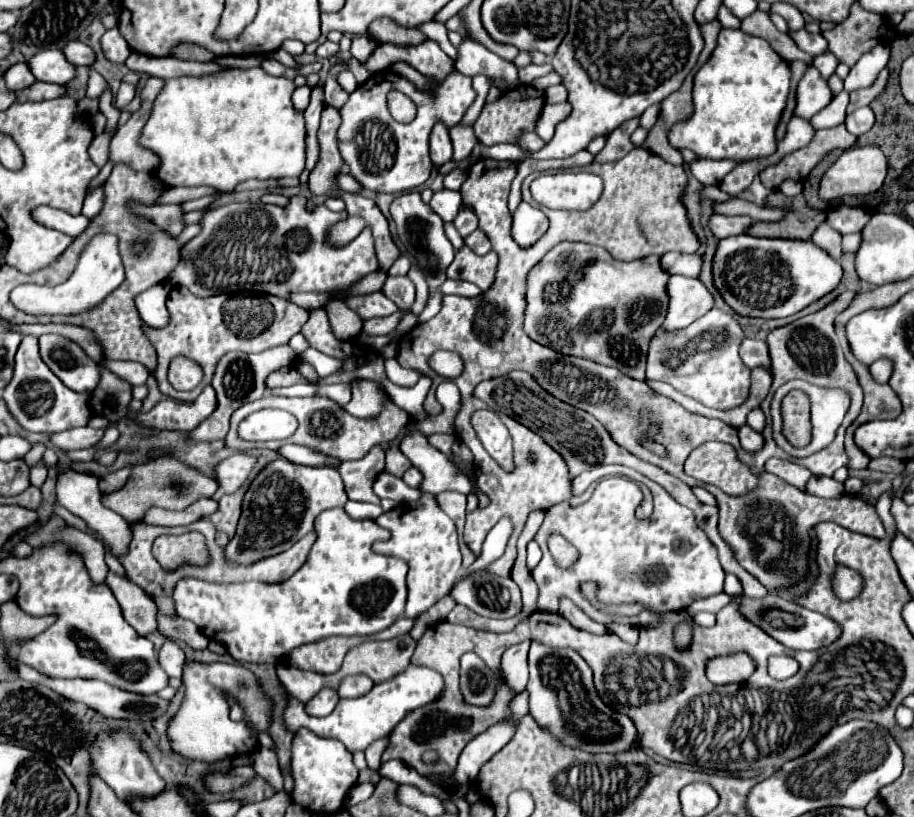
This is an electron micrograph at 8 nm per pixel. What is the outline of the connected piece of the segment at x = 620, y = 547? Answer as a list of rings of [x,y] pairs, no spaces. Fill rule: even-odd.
[[[596,466],[580,476],[576,476],[572,480],[572,494],[582,494],[592,482],[598,480],[598,486],[592,494],[592,498],[580,506],[574,506],[570,508],[568,502],[562,502],[562,504],[556,504],[554,508],[548,508],[546,510],[546,518],[542,522],[542,526],[538,528],[534,540],[538,542],[540,550],[542,550],[542,560],[540,564],[532,570],[532,578],[534,582],[538,584],[538,610],[542,612],[558,612],[558,606],[560,606],[560,600],[562,598],[570,598],[578,608],[582,608],[582,612],[586,612],[594,622],[600,622],[600,624],[630,624],[630,626],[638,626],[638,628],[646,628],[650,624],[656,624],[660,622],[660,618],[666,614],[666,612],[682,612],[686,610],[694,600],[700,600],[700,598],[708,598],[708,596],[714,596],[714,594],[720,594],[722,592],[722,584],[724,584],[724,570],[718,562],[718,556],[716,556],[716,548],[714,544],[704,536],[704,532],[696,526],[694,522],[694,514],[690,510],[686,510],[684,506],[680,506],[662,486],[658,486],[656,482],[648,480],[646,476],[638,474],[636,470],[632,468],[624,468],[624,466]],[[610,474],[614,476],[624,476],[628,480],[638,480],[642,484],[646,484],[654,496],[654,512],[650,518],[644,518],[644,520],[638,520],[634,516],[632,510],[620,510],[620,506],[616,504],[616,496],[612,492],[612,486],[606,488],[604,482],[612,482],[612,480],[606,480],[610,478]],[[550,532],[558,532],[562,534],[568,542],[574,544],[574,548],[578,550],[578,558],[572,566],[568,568],[560,568],[556,564],[556,560],[552,558],[552,554],[548,552],[548,546],[546,546],[546,538]],[[582,580],[588,580],[588,582],[596,582],[598,586],[598,602],[602,604],[634,604],[634,602],[640,602],[644,604],[644,610],[632,618],[624,618],[624,616],[602,616],[598,610],[594,610],[594,606],[590,606],[590,602],[586,602],[582,598],[582,594],[578,592],[578,582]]]

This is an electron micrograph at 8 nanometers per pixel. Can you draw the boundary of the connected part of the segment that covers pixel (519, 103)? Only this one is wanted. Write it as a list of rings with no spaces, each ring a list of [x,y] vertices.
[[[518,86],[506,94],[502,94],[496,102],[490,102],[482,108],[480,118],[476,120],[476,138],[486,144],[500,144],[500,142],[516,142],[516,136],[522,132],[532,132],[538,120],[538,114],[544,106],[544,94],[532,86]]]

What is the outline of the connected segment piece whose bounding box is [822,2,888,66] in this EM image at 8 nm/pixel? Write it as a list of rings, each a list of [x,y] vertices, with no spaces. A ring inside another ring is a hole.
[[[856,2],[850,10],[850,16],[836,24],[832,30],[822,32],[828,40],[830,52],[844,64],[854,66],[862,54],[866,54],[876,44],[888,44],[886,38],[886,18],[874,12],[866,12]]]

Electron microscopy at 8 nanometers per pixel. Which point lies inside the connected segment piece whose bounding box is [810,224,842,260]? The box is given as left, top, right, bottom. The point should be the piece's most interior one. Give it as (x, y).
(828, 239)

